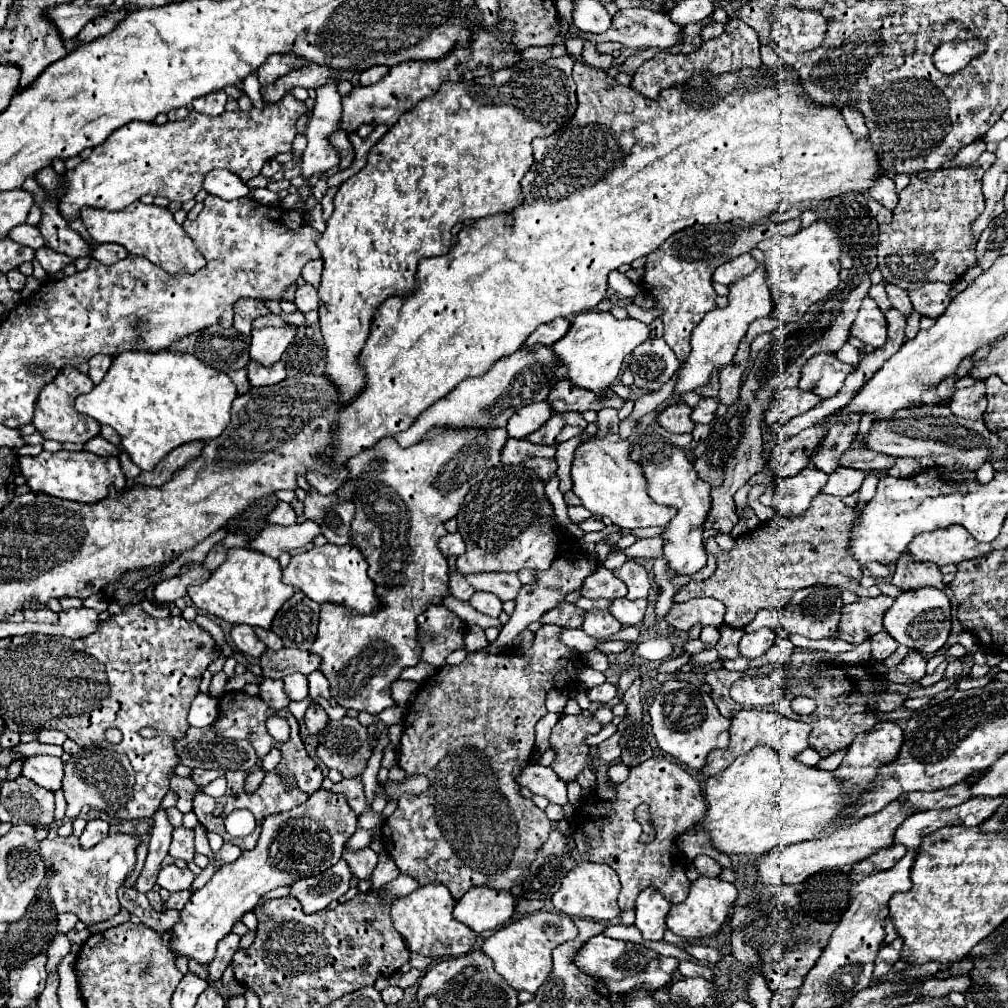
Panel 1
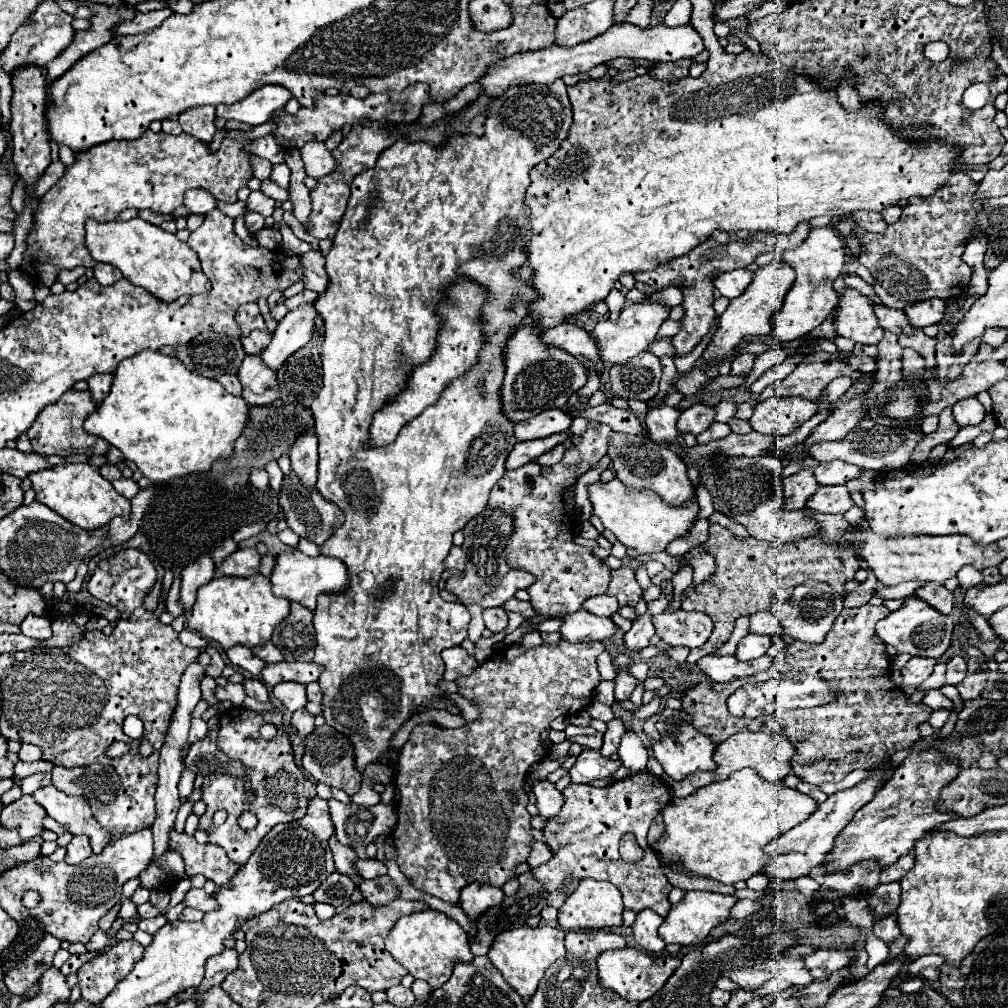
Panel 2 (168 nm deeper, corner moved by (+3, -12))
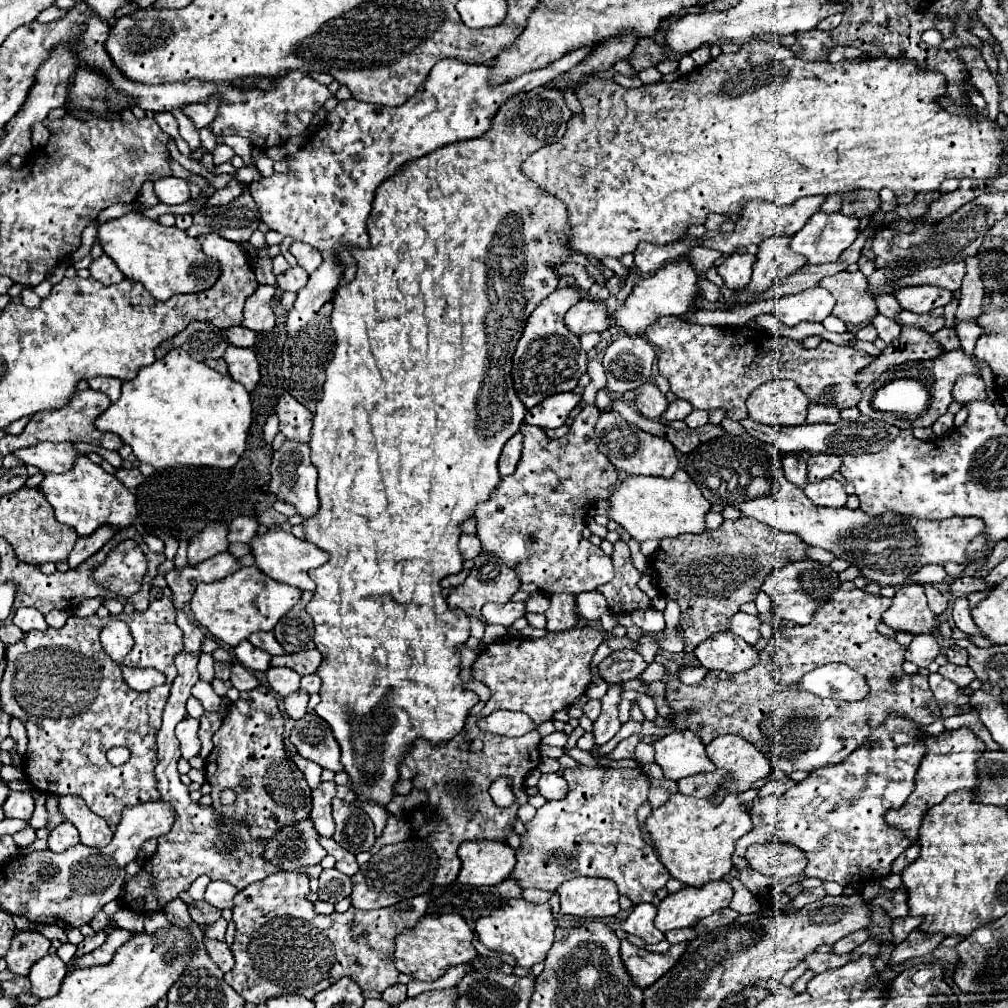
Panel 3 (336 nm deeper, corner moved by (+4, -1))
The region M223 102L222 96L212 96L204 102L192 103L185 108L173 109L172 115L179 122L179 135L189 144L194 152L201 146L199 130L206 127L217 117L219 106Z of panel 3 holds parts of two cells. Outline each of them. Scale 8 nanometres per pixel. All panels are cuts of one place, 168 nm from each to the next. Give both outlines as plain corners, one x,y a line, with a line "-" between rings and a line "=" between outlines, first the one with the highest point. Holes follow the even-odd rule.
212,96
204,102
192,103
189,106
185,106
184,113
201,130
201,128
210,125
214,121
214,117
217,117
217,112
222,102
222,96
=
183,107
173,109
172,115
179,122
179,135
189,144
190,149
195,152
201,146
199,128
195,126
193,120
190,120
190,117
185,116

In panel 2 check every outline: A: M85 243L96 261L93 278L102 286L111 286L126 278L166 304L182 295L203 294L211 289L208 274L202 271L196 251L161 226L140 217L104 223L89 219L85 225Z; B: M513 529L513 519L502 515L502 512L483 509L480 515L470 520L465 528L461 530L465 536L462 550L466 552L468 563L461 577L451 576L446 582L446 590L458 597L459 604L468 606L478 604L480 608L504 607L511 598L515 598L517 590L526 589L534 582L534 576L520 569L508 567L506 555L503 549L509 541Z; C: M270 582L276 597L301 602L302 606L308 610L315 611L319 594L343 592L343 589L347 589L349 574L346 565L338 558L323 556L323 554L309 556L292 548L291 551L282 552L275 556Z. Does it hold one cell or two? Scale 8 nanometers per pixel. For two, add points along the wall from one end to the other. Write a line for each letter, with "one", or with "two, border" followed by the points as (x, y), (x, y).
A: two, border (96, 263), (102, 261), (111, 264), (124, 277)
B: one
C: one

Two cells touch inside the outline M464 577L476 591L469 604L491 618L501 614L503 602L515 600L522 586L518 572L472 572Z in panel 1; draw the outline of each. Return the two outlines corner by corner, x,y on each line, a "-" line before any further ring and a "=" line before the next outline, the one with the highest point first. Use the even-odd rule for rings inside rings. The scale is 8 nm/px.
472,572
464,577
475,591
496,594
502,602
515,600
522,586
518,572
=
476,591
468,601
474,610
491,618
497,618
502,612
502,600
491,592

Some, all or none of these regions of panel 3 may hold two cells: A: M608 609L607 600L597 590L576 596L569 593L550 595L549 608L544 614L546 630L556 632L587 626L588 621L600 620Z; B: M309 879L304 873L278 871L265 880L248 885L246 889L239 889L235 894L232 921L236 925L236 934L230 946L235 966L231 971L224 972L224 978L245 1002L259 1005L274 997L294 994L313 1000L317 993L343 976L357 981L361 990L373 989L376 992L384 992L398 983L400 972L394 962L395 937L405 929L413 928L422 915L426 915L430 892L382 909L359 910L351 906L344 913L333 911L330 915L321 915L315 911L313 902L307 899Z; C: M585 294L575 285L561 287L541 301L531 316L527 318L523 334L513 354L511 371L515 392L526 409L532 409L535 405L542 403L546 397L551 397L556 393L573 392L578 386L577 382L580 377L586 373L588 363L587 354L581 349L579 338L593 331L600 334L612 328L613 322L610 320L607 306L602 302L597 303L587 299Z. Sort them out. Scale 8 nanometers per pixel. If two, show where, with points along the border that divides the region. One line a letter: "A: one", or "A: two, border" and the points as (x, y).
A: two, border (576, 596), (575, 608), (577, 613), (587, 621)
B: one
C: two, border (585, 297), (573, 304), (564, 313), (562, 318), (564, 325), (578, 338)

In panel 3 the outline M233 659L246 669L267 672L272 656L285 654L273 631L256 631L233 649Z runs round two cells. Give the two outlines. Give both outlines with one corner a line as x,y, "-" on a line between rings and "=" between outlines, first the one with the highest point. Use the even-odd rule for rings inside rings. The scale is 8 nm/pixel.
256,631
248,637
248,641
255,647
269,653
269,656
285,654
283,646
279,644
273,631
=
241,641
240,644
234,647
233,651
233,659
238,664
243,664
246,669
267,672
272,656
252,645
250,641

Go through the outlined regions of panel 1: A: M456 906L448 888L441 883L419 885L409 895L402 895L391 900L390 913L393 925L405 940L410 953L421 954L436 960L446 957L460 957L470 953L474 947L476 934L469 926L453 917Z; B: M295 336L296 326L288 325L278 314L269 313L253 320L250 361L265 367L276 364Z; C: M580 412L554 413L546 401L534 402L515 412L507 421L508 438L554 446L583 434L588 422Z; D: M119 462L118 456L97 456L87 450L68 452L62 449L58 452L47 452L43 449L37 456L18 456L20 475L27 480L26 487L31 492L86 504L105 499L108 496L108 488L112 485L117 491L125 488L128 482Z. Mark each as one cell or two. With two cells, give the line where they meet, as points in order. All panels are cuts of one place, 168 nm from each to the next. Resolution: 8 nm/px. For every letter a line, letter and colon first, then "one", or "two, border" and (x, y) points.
A: one
B: two, border (288, 325), (270, 326), (252, 327)
C: two, border (553, 412), (535, 431), (525, 438)
D: one

